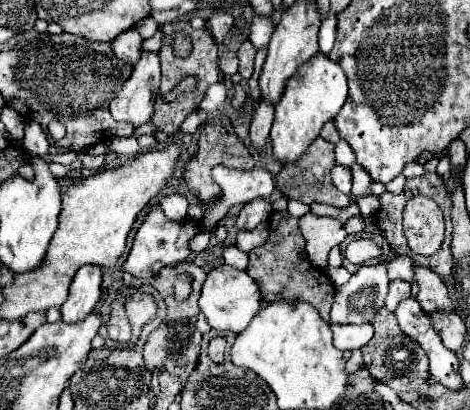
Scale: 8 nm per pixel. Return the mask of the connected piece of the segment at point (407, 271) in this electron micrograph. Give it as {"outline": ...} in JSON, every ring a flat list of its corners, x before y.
{"outline":[[398,255,398,257,394,257,392,261,388,261,386,267,388,267,388,277,390,277,390,281,394,281,394,279,404,279,404,281,410,281,410,283,412,283,411,296,416,298,418,285,416,285,416,281,414,281,414,261,412,261,408,255]]}

